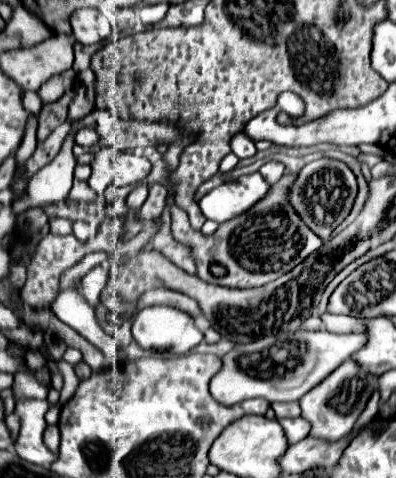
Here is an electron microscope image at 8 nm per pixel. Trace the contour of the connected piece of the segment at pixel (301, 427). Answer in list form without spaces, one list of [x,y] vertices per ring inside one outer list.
[[[279,418],[277,422],[281,424],[283,432],[287,432],[287,440],[289,440],[289,444],[295,444],[295,442],[307,438],[309,428],[311,428],[309,422],[303,420],[303,418]]]

